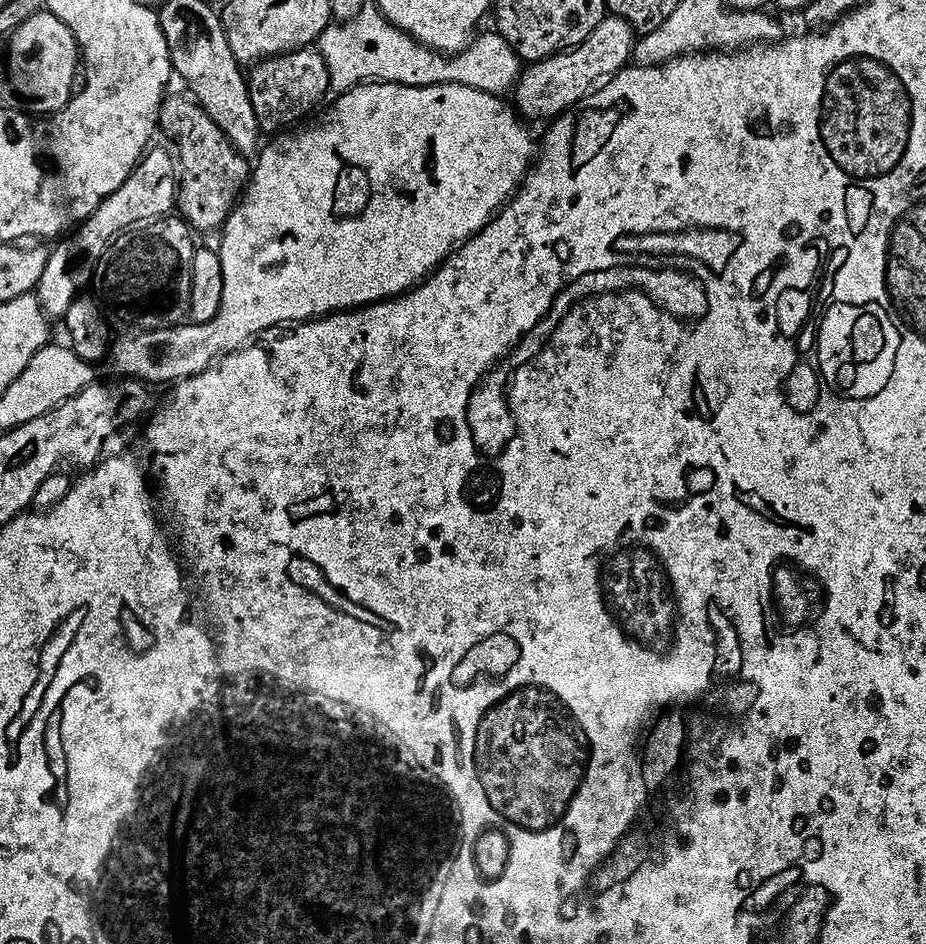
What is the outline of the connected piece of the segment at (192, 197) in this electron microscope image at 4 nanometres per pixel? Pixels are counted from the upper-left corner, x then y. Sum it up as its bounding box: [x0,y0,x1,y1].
[158,99,250,232]

